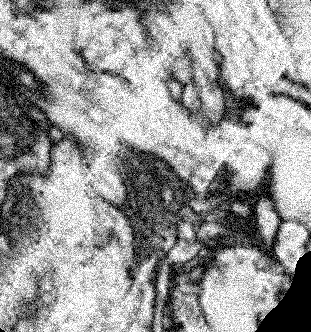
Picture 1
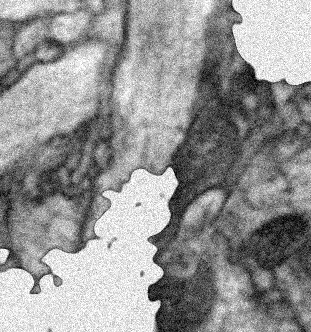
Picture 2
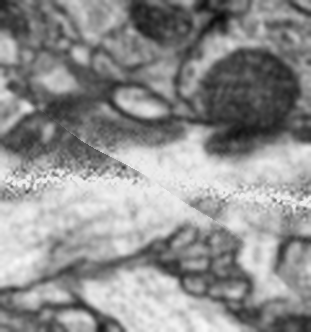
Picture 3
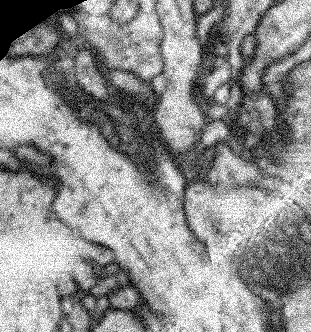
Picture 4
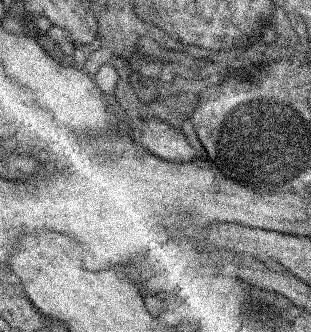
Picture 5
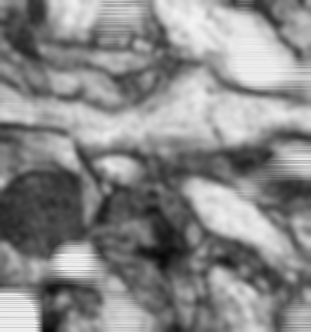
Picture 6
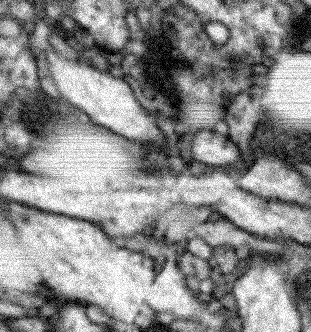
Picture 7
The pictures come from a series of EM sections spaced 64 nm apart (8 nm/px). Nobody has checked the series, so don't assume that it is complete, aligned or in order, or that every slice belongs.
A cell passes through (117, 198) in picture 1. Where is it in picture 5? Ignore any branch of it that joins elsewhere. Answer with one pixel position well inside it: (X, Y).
(170, 144)

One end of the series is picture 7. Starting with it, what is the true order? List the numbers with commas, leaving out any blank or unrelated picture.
7, 6, 5, 4, 3, 2, 1

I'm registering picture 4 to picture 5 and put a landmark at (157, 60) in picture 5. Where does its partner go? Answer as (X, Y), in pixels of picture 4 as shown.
(260, 123)

